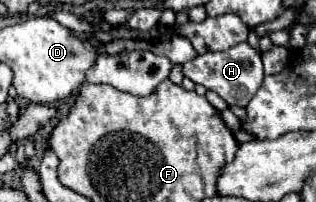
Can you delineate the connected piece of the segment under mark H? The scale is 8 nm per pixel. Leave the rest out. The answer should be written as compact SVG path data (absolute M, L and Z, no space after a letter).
M238 43L232 49L218 51L218 53L204 53L196 59L184 63L184 75L190 77L194 83L204 85L206 89L218 93L230 107L246 107L248 101L254 97L256 89L264 79L260 53L256 53L248 43Z

